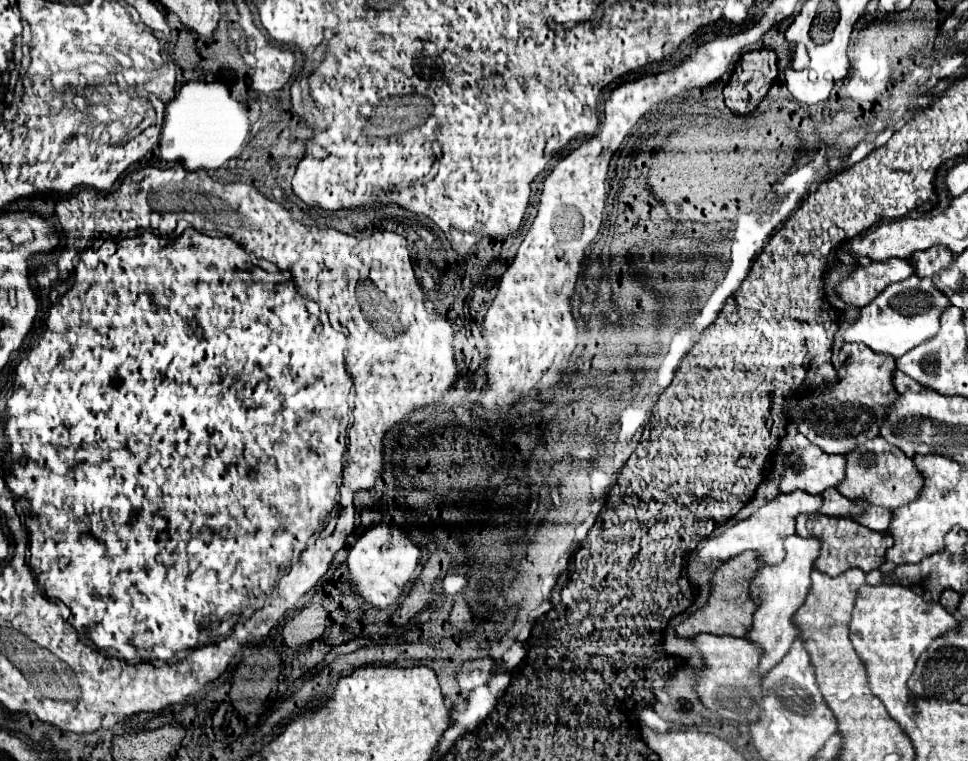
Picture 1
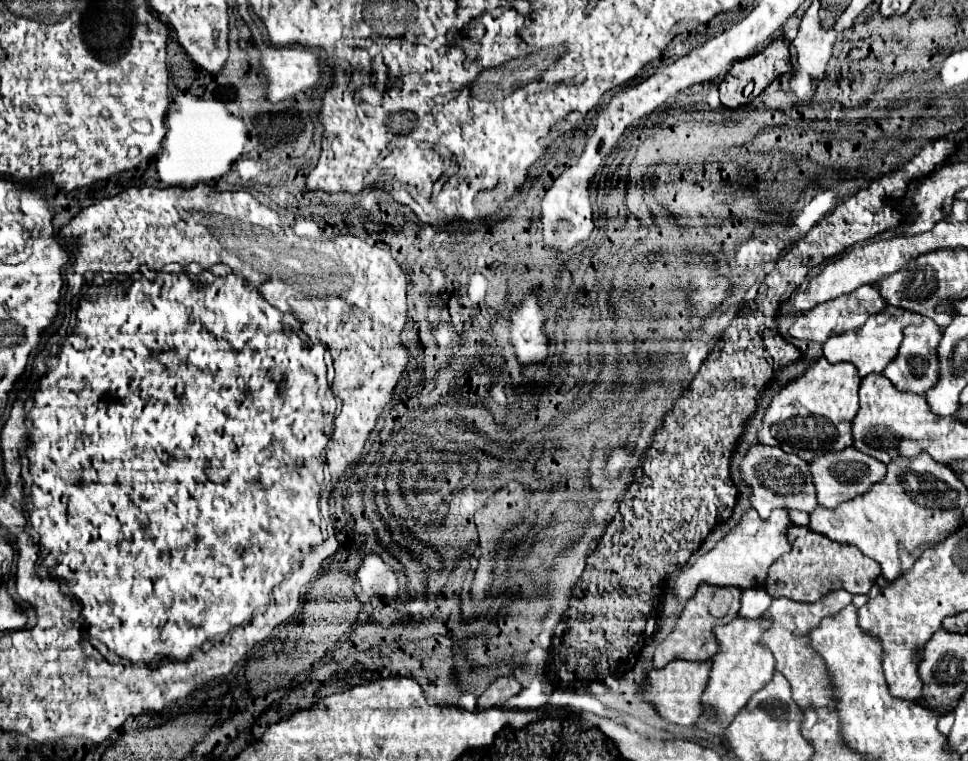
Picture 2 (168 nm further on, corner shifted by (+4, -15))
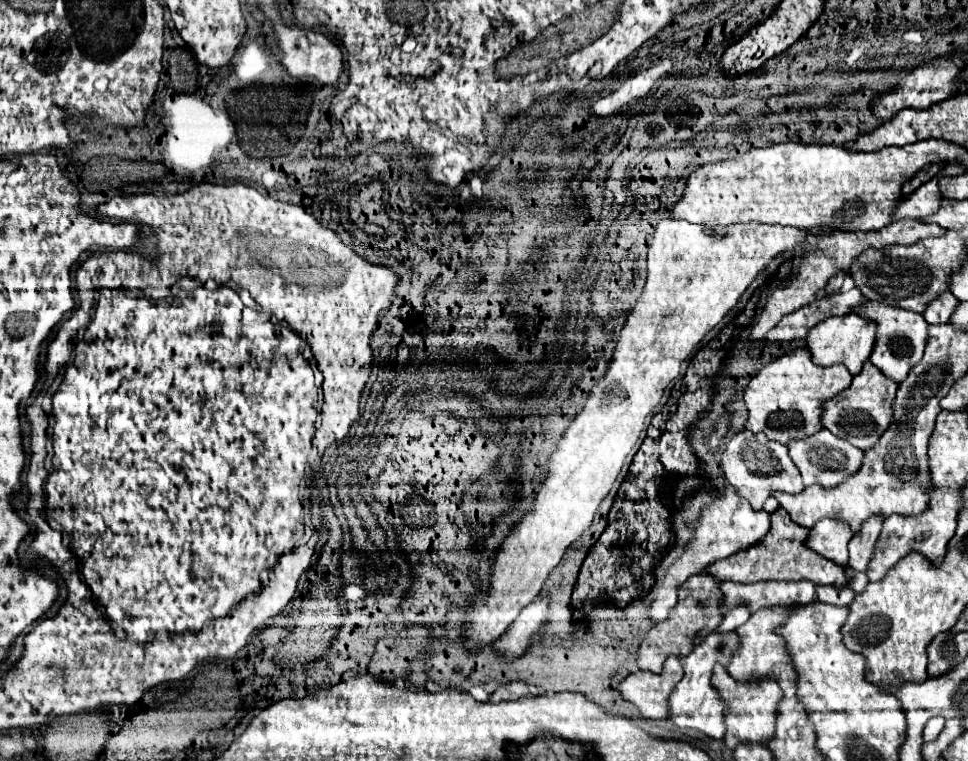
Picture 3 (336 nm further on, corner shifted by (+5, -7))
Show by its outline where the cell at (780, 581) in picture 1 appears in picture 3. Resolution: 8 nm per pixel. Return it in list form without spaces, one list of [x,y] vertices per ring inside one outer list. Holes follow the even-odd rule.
[[[711,633],[703,639],[703,643],[699,643],[687,657],[681,657],[685,675],[683,679],[677,683],[677,687],[673,689],[673,693],[669,695],[669,717],[677,727],[687,727],[687,729],[695,729],[715,741],[721,741],[725,735],[725,705],[719,699],[717,691],[711,687],[711,669],[715,663],[721,663],[725,667],[725,663],[729,663],[729,659],[733,657],[733,653],[737,651],[737,635],[731,633]]]

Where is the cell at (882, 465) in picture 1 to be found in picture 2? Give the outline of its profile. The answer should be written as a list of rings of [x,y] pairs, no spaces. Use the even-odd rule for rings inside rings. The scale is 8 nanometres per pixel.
[[[846,447],[844,451],[828,453],[824,457],[818,457],[810,463],[812,475],[814,475],[814,485],[818,493],[818,505],[826,509],[834,509],[840,503],[846,503],[858,495],[864,495],[874,483],[878,483],[886,475],[886,465],[880,463],[878,459],[860,453],[854,447]]]

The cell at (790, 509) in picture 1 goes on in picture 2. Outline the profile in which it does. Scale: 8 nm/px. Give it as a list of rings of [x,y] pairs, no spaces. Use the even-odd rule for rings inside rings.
[[[754,509],[746,511],[740,523],[728,531],[728,535],[706,555],[698,555],[692,565],[686,565],[674,581],[674,593],[680,601],[688,601],[700,581],[714,585],[736,585],[740,589],[758,587],[762,589],[766,583],[766,575],[770,565],[780,557],[789,553],[792,546],[786,539],[786,527],[792,527],[790,515],[786,509],[774,509],[768,519],[762,519]]]

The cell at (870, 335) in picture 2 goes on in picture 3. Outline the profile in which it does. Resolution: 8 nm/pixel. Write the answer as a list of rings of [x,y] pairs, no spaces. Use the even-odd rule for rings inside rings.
[[[845,315],[845,317],[829,317],[819,321],[813,329],[805,335],[807,349],[811,351],[811,359],[815,365],[829,367],[843,363],[851,375],[857,375],[863,367],[863,363],[869,359],[875,343],[875,323],[865,321],[859,315]]]

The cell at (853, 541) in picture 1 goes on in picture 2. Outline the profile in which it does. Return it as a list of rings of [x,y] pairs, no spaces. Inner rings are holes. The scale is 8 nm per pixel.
[[[790,527],[788,539],[792,551],[778,559],[778,563],[774,563],[768,573],[766,591],[772,593],[772,597],[788,597],[794,601],[818,601],[822,595],[834,589],[846,589],[854,595],[868,593],[881,573],[880,565],[863,555],[858,548],[834,543],[826,539],[826,535],[818,535],[808,527]]]

